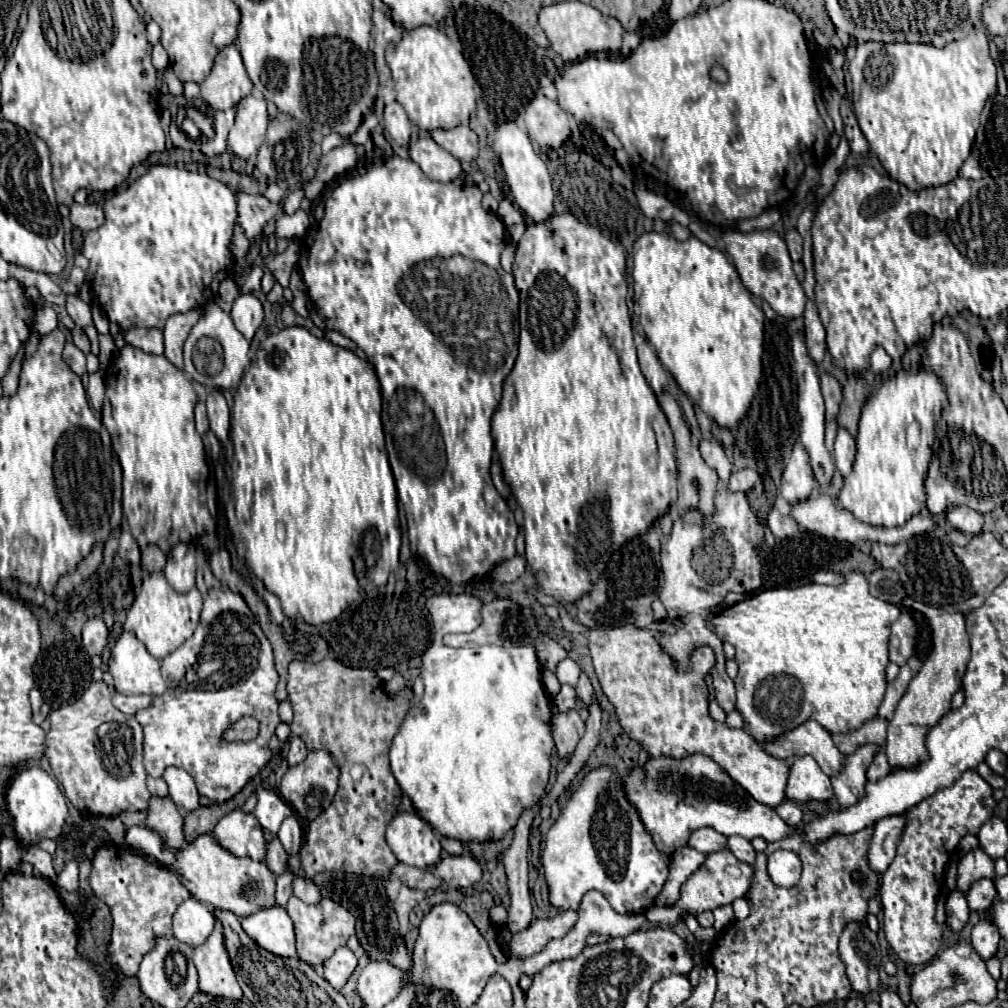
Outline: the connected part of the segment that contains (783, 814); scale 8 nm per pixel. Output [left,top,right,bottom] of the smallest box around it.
[776,800,802,826]

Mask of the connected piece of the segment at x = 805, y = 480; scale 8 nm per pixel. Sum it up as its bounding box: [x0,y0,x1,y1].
[780,442,816,504]

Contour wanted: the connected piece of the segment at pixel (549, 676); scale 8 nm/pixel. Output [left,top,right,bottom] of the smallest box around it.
[542,670,560,696]

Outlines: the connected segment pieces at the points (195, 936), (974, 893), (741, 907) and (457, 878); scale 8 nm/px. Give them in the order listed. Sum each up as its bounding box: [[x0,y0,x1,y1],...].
[[174,898,214,946],[966,878,996,912],[732,898,750,920],[434,856,482,888]]

